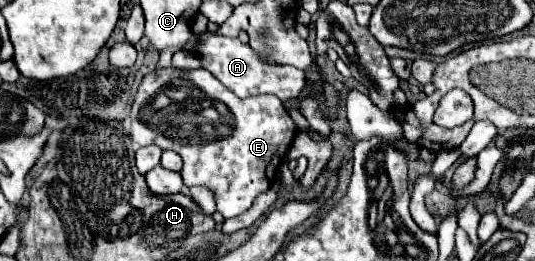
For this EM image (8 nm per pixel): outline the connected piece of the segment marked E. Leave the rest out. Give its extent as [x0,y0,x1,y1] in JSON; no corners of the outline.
[129,69,297,219]

